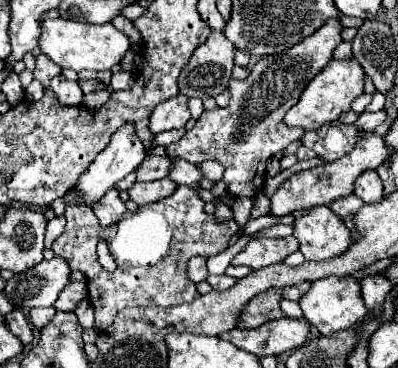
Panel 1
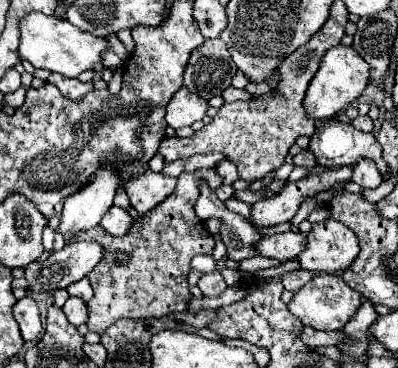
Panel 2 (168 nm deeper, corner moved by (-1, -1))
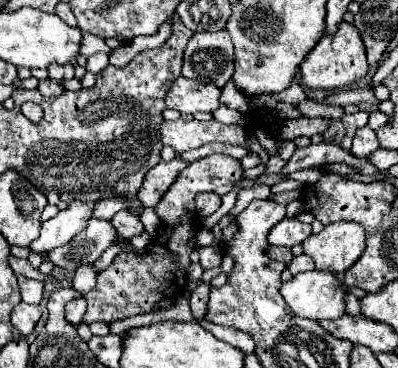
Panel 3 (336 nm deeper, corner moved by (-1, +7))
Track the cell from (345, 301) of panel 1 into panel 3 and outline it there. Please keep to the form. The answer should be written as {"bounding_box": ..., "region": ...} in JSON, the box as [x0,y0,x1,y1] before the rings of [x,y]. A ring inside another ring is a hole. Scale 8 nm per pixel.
{"bounding_box":[280,272,346,320],"region":[[[304,272],[282,282],[280,294],[292,312],[300,318],[310,320],[332,320],[346,312],[344,294],[346,288],[330,272]]]}

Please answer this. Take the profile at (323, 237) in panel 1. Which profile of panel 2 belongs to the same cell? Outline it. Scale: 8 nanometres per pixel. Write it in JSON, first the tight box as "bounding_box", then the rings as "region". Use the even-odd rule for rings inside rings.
{"bounding_box":[298,218,360,274],"region":[[[332,218],[312,224],[306,238],[306,250],[298,256],[300,268],[304,270],[322,270],[328,274],[344,272],[360,252],[356,234]]]}

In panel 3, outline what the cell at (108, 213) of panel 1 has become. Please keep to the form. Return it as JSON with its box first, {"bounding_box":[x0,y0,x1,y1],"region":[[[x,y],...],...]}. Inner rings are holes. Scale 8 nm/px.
{"bounding_box":[112,210,144,240],"region":[[[120,210],[112,218],[112,224],[116,226],[118,236],[126,238],[126,240],[130,240],[130,238],[134,238],[134,236],[138,236],[138,234],[144,232],[144,224],[140,222],[140,218],[134,216],[134,214],[130,214],[130,212],[126,212],[126,210]]]}

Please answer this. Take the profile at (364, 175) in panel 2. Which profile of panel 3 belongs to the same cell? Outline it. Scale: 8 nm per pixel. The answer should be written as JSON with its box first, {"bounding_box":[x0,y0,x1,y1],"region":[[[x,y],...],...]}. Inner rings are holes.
{"bounding_box":[352,126,378,156],"region":[[[364,126],[364,128],[358,128],[356,134],[354,134],[354,140],[352,140],[352,154],[354,156],[368,156],[372,154],[374,150],[378,150],[378,138],[376,138],[376,132],[370,128],[370,126]]]}

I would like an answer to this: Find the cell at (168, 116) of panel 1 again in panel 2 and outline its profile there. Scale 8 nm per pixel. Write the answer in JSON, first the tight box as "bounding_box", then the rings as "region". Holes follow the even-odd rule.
{"bounding_box":[166,86,208,130],"region":[[[182,86],[166,106],[166,122],[174,130],[178,130],[182,126],[192,126],[196,120],[204,118],[206,110],[208,110],[208,102],[192,92],[188,92]]]}

